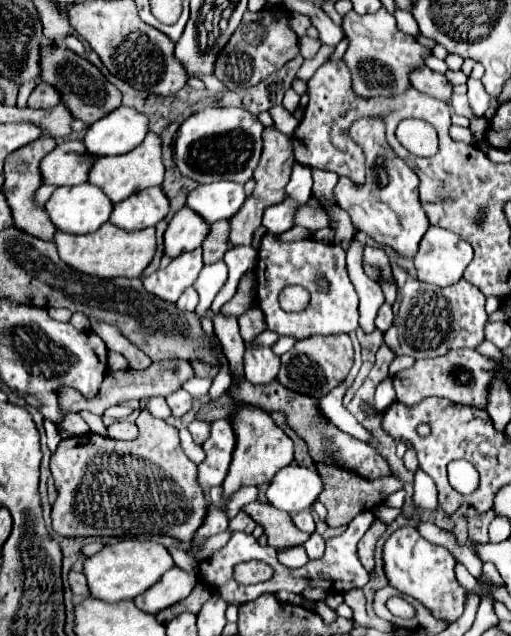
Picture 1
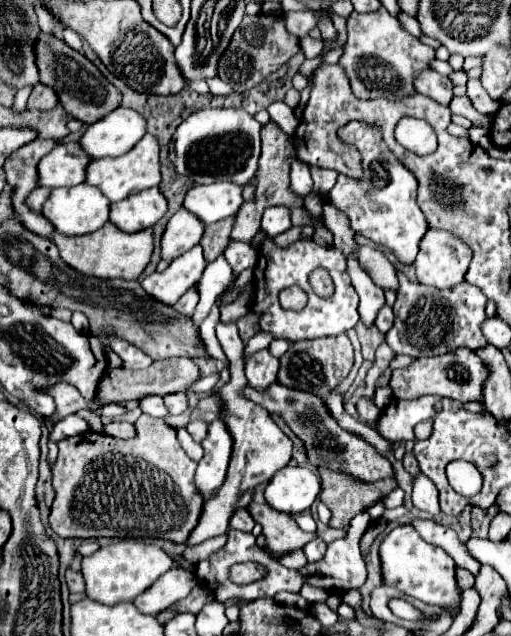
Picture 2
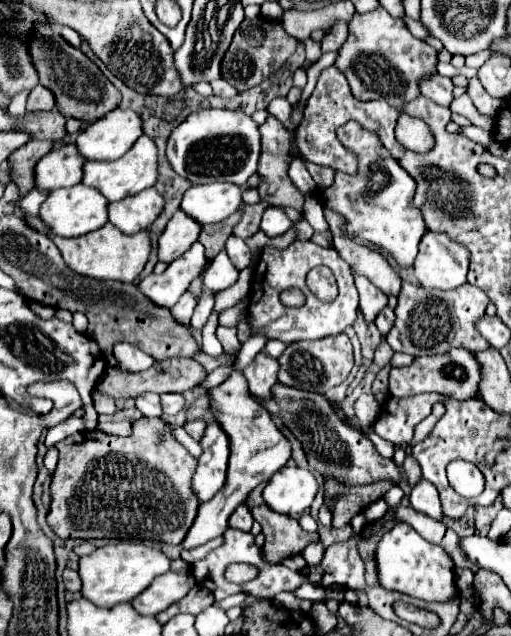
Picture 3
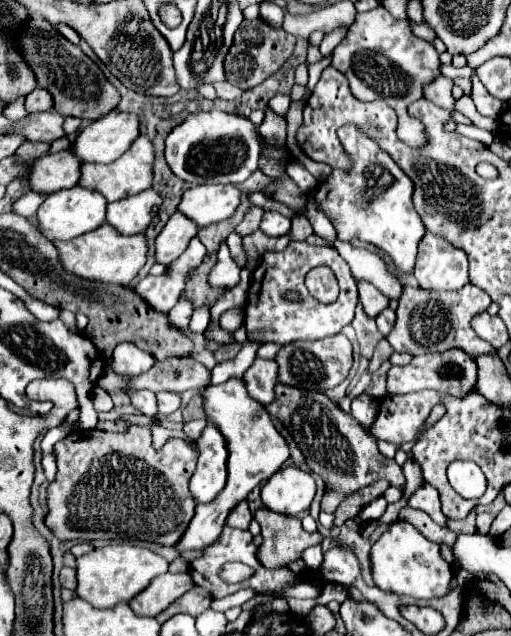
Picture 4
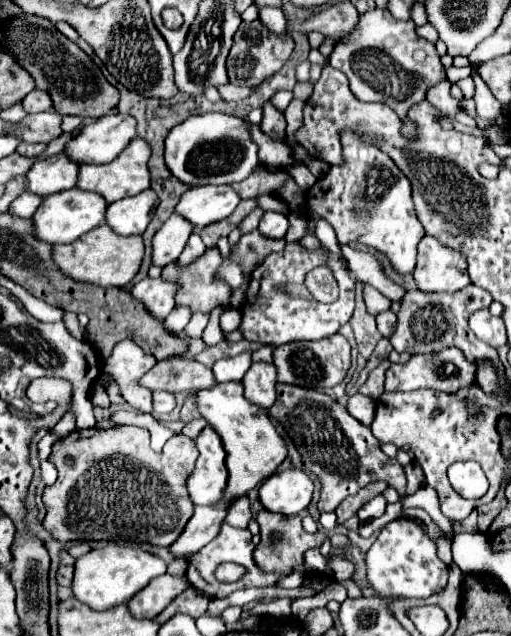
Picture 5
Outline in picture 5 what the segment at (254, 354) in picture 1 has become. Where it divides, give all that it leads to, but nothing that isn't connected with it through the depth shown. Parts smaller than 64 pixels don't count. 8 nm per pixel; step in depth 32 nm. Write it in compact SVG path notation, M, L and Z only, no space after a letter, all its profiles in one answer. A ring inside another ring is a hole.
M252 364L250 370L242 378L244 386L244 398L250 400L250 404L256 404L264 410L268 410L276 400L276 368L274 364Z

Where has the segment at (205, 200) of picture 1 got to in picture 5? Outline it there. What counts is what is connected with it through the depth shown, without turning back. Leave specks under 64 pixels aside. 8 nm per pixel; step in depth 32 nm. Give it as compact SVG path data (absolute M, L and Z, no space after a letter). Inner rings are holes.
M194 186L188 188L180 204L176 204L176 214L184 216L196 230L224 220L238 206L238 194L230 186Z

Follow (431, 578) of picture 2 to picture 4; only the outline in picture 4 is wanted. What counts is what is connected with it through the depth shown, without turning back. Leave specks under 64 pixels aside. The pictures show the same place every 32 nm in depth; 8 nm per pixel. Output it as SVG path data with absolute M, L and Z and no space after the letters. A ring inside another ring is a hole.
M406 520L392 522L376 540L370 550L370 572L374 586L380 590L412 598L432 598L434 594L444 596L452 578L452 566L442 560L440 548L434 546L434 542L422 536L422 532Z

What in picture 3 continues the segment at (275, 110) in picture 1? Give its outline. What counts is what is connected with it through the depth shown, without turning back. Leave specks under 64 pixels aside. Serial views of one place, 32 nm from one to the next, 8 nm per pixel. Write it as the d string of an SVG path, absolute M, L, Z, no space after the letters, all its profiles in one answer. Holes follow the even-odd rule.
M278 96L278 98L274 98L270 104L268 104L268 112L272 114L272 116L276 116L278 120L282 120L282 124L290 130L290 104L288 104L288 98L286 96Z

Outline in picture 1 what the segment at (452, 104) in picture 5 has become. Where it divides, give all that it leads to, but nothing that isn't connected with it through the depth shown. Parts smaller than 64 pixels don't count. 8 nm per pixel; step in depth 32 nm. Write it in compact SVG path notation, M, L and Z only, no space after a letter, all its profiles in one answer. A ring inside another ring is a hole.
M426 66L412 72L410 82L418 92L424 92L440 102L448 102L452 96L452 84L448 82L448 78L444 74L438 74L438 72L426 68Z

